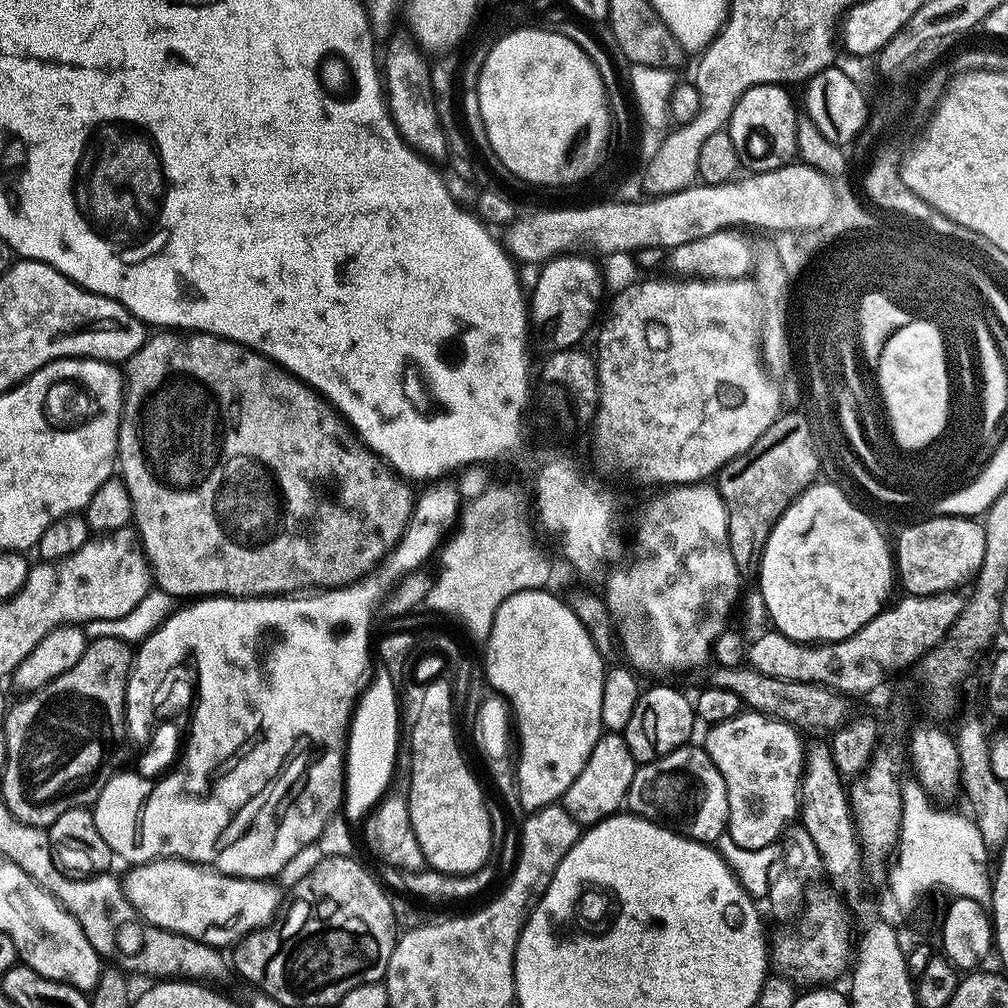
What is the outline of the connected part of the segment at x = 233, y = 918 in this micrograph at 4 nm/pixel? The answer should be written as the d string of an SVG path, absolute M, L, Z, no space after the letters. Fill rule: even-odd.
M171 858L147 860L145 864L134 864L127 870L129 872L122 876L124 897L130 902L130 906L134 906L145 924L153 924L162 930L206 942L221 950L235 945L246 933L264 928L277 919L282 908L282 896L280 900L279 890L271 885L273 883L269 879L248 880L245 876L227 876L225 872L217 872L214 868Z

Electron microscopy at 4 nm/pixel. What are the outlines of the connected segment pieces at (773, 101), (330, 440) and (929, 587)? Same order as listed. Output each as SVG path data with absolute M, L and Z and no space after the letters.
M759 84L734 106L728 119L727 132L734 141L734 150L738 150L741 165L749 173L778 170L783 164L793 163L796 151L796 117L798 108L792 105L792 96L787 87L778 84Z
M160 330L149 335L142 347L123 365L123 375L126 377L126 391L124 394L124 413L120 415L120 429L118 430L118 446L116 458L118 461L118 475L124 481L126 490L130 490L130 502L132 503L132 519L134 527L140 537L140 547L144 549L144 555L148 557L148 567L152 570L152 579L155 587L161 592L168 592L174 598L207 598L210 596L238 596L247 598L250 596L283 596L285 594L300 594L305 590L327 590L330 588L344 588L347 584L354 584L357 580L364 579L369 572L379 565L380 561L395 548L396 543L402 538L402 534L408 525L408 519L412 517L414 492L411 492L409 481L395 473L376 453L371 452L365 446L363 440L352 431L352 425L324 399L320 393L315 392L309 384L303 384L297 376L281 368L270 358L266 358L260 352L247 348L237 340L227 340L221 336L212 336L209 332L194 332L181 334L176 330Z
M938 516L932 519L917 519L917 524L912 524L909 528L904 528L900 532L900 537L894 540L894 568L898 573L898 580L904 583L904 592L910 596L937 596L943 592L954 592L963 589L963 584L967 585L976 575L976 571L982 566L982 554L986 554L986 538L984 537L984 525L979 519L966 516Z

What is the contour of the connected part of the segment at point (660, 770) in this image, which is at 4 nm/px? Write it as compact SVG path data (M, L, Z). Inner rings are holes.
M692 747L679 748L654 762L639 765L634 782L630 782L626 808L631 815L661 824L679 836L712 844L728 827L726 782L722 782L722 774L718 774L703 747Z

